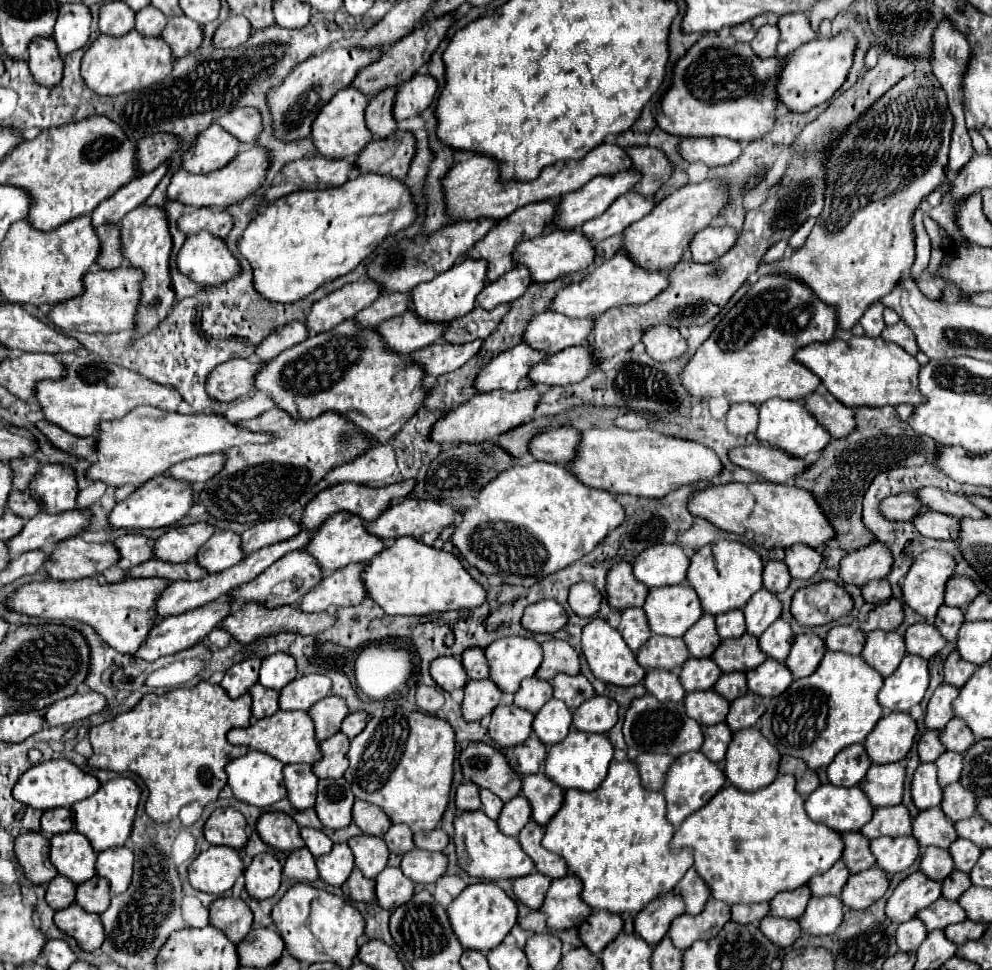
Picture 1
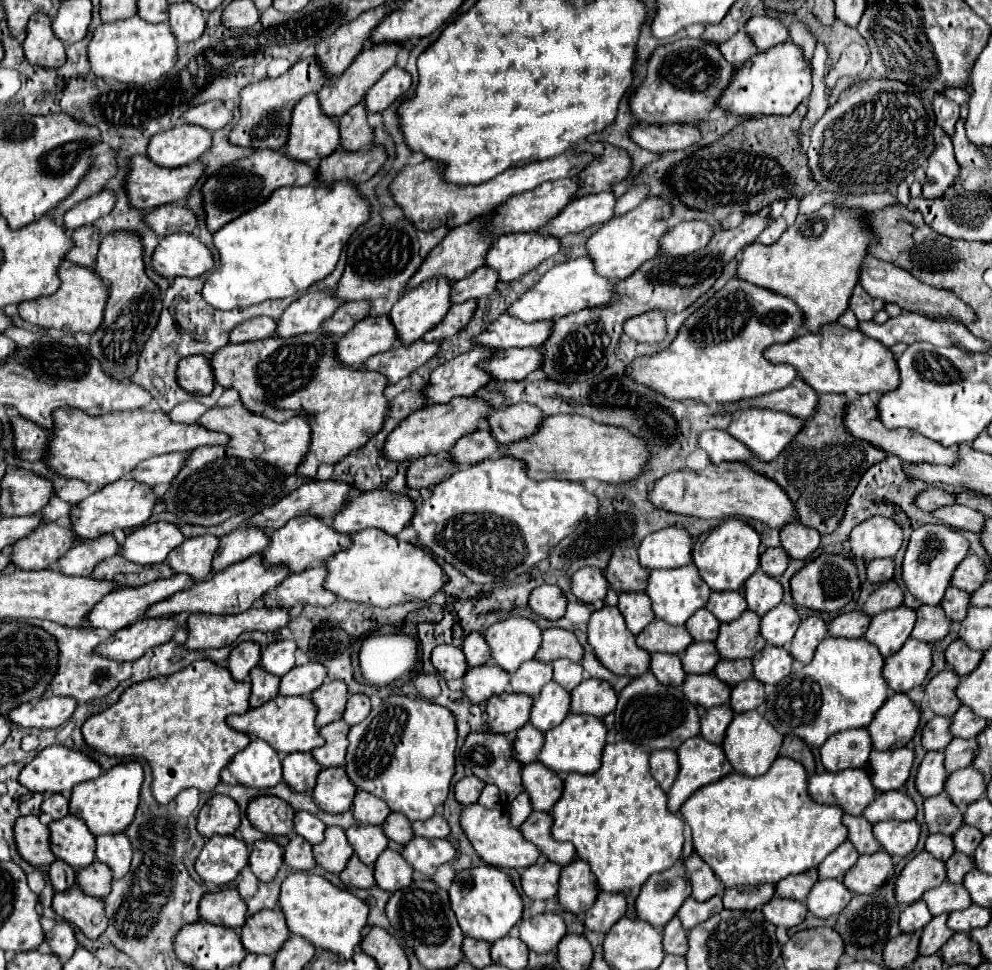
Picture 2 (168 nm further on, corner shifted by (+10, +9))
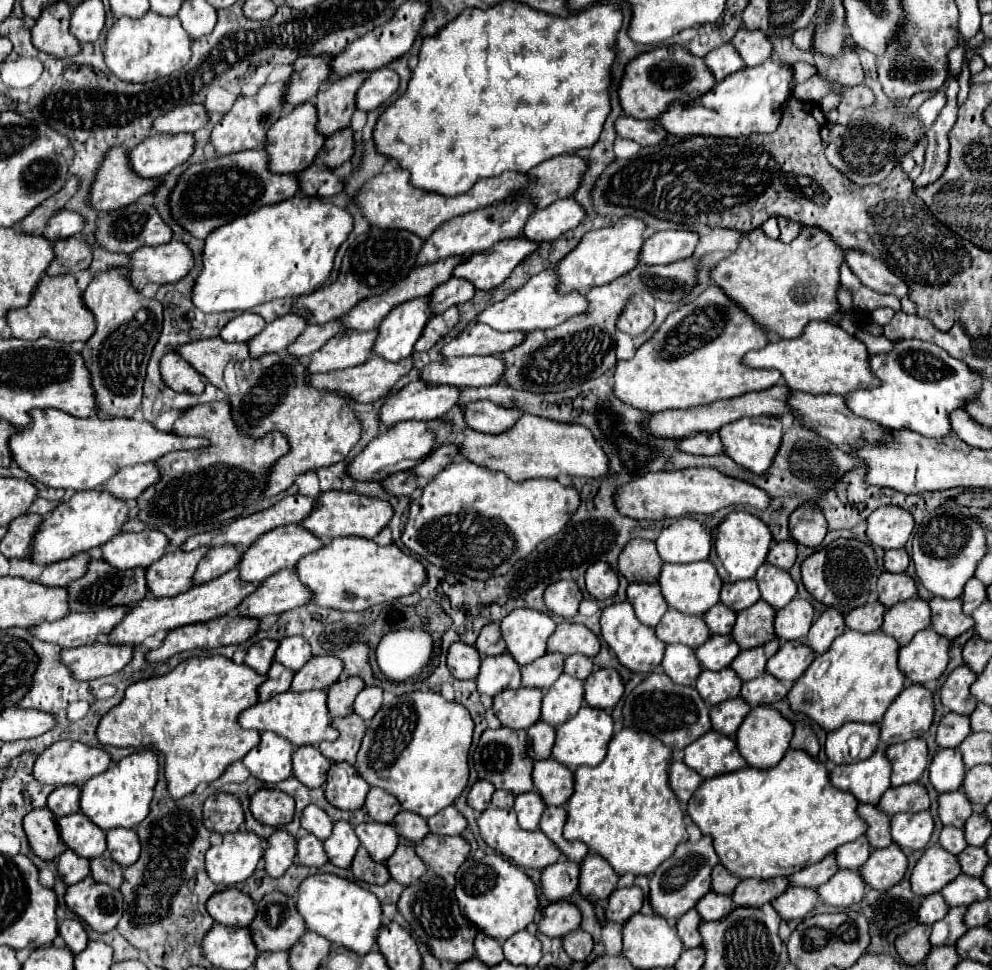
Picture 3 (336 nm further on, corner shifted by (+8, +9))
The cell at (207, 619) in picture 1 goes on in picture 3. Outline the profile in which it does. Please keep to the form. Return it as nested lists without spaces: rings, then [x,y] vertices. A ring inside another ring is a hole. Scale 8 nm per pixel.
[[[100,643],[62,649],[60,661],[70,669],[72,677],[78,681],[92,681],[98,677],[112,675],[120,671],[132,657],[132,647]]]

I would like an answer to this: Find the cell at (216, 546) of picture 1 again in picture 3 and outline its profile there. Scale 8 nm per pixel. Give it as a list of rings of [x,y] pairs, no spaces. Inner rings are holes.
[[[176,549],[146,569],[146,585],[154,597],[174,597],[192,587],[190,577],[206,549],[184,553]]]

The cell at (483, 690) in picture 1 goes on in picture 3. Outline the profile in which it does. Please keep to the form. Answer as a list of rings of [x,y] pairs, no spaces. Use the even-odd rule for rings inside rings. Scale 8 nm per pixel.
[[[502,653],[496,657],[484,657],[478,673],[478,691],[482,695],[494,697],[502,689],[518,689],[520,687],[520,665],[514,661],[510,653]]]

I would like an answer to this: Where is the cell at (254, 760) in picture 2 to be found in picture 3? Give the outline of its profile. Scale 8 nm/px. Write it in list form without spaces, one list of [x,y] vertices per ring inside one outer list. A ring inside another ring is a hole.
[[[272,731],[262,733],[262,741],[242,761],[250,773],[264,783],[278,783],[292,777],[292,755],[296,747]]]

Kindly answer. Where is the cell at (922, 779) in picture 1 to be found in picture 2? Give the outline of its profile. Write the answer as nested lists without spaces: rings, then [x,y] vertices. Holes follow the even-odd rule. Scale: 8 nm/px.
[[[930,751],[924,755],[914,785],[922,797],[932,797],[944,791],[946,781],[946,769],[944,769],[944,753],[942,751]]]

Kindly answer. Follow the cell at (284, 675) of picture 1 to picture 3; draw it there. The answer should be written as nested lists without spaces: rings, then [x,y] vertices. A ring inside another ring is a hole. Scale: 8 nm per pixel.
[[[286,637],[280,641],[280,647],[276,651],[276,661],[286,665],[292,671],[298,671],[308,659],[312,657],[310,643],[302,637]]]

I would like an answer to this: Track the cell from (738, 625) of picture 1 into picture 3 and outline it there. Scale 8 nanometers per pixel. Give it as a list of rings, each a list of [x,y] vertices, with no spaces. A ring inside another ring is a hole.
[[[756,579],[724,583],[722,595],[720,595],[720,601],[722,601],[724,605],[732,607],[734,611],[748,609],[748,607],[752,607],[758,599],[760,599],[760,591],[758,591]]]

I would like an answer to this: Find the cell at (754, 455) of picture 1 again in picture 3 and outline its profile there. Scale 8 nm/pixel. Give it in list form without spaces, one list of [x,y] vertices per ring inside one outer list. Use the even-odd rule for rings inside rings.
[[[696,433],[680,439],[678,451],[690,455],[718,455],[722,453],[722,443],[718,441],[718,433]]]

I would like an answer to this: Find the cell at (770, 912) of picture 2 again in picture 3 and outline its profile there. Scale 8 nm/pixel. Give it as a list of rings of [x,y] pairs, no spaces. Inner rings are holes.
[[[790,885],[786,893],[782,893],[772,901],[772,905],[782,919],[790,921],[790,919],[806,917],[814,909],[816,901],[818,901],[818,893],[814,889]]]

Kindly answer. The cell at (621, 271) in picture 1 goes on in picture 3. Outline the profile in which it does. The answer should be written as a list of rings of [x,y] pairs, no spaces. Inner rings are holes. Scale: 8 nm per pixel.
[[[552,269],[542,271],[534,277],[530,277],[530,281],[520,287],[518,291],[510,293],[506,299],[486,307],[474,321],[476,323],[486,323],[496,331],[522,331],[522,333],[530,333],[536,329],[550,329],[554,325],[560,325],[562,321],[570,319],[572,315],[582,313],[582,309],[586,309],[586,297],[580,291],[574,291],[572,295],[560,295],[556,291],[556,275]]]

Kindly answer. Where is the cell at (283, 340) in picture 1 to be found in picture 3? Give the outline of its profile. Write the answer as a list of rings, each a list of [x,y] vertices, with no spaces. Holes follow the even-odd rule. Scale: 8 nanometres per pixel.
[[[242,313],[236,315],[230,323],[224,325],[224,329],[220,331],[220,337],[228,343],[246,343],[250,341],[254,335],[258,335],[264,329],[264,319],[256,313]]]

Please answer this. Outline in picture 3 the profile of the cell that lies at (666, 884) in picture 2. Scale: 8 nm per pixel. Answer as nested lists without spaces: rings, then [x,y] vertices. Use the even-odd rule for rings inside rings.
[[[702,835],[698,841],[684,841],[676,847],[676,851],[666,859],[650,879],[650,903],[654,911],[664,919],[678,919],[688,909],[692,909],[708,891],[712,883],[712,869],[718,865],[720,859],[712,847],[710,835]]]

